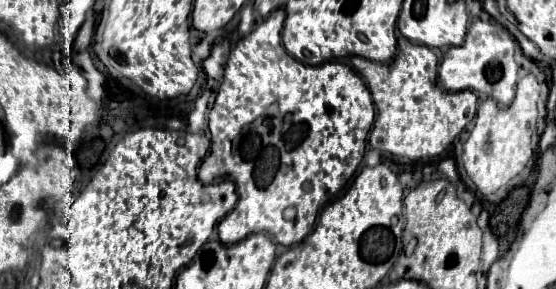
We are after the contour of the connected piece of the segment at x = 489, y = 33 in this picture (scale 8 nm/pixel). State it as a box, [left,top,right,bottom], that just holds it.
[439,20,519,106]

